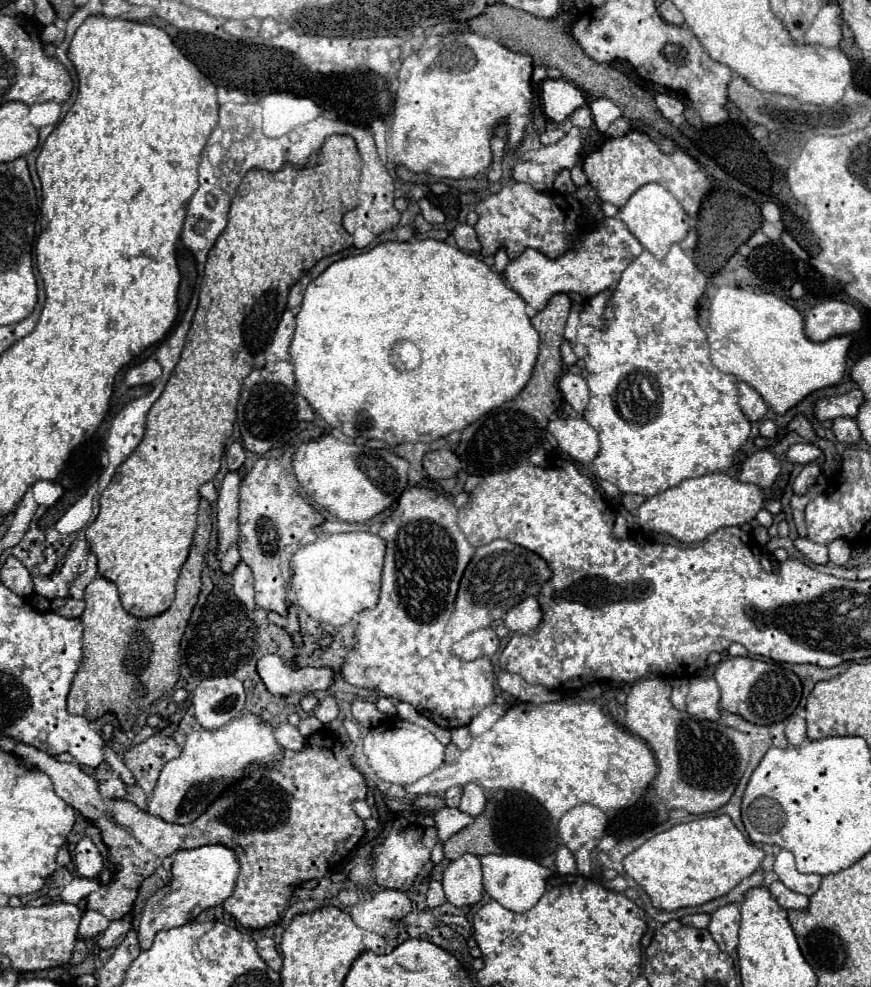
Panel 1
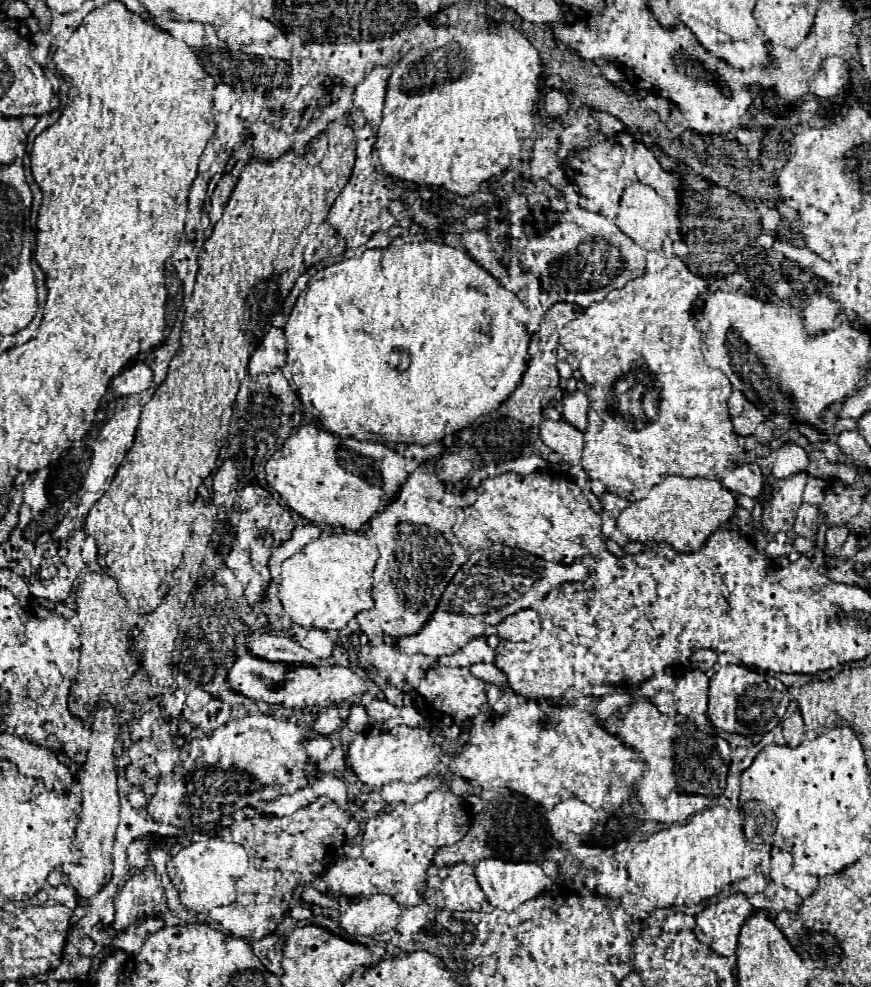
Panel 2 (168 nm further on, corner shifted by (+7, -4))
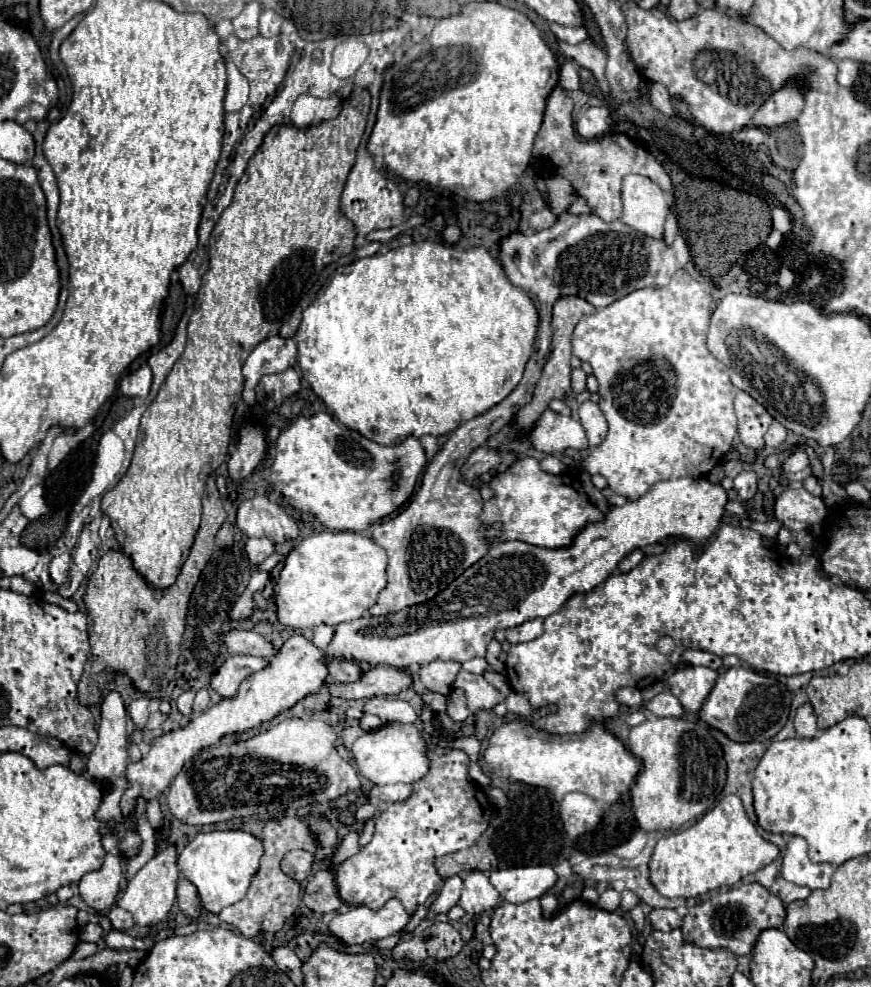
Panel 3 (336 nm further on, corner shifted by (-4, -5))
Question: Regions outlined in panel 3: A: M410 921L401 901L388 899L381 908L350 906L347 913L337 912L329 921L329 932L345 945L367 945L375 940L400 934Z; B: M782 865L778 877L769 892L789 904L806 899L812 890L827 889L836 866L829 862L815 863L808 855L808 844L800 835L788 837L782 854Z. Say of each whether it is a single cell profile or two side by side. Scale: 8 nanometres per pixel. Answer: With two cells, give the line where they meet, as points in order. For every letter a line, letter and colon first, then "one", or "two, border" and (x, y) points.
A: one
B: two, border (779, 875), (791, 882), (806, 885), (812, 889)

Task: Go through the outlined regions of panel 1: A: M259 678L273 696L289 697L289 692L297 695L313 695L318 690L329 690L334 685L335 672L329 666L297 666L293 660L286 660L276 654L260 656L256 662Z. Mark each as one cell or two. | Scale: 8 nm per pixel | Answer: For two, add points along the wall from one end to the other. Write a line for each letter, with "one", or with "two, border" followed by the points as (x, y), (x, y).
A: one

